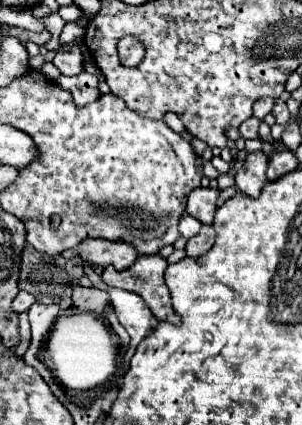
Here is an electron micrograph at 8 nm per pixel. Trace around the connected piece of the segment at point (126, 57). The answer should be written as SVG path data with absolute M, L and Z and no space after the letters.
M125 37L118 43L118 56L121 65L137 67L143 61L143 57L145 57L145 47L137 39Z

